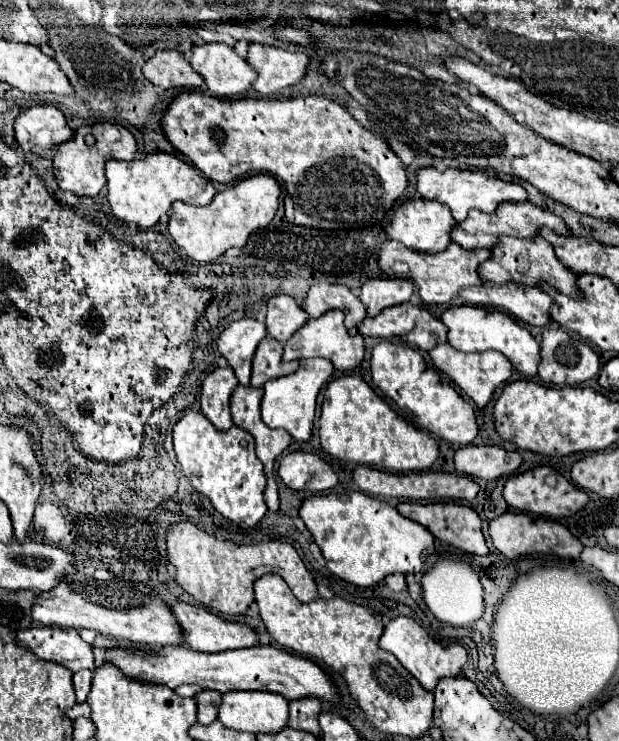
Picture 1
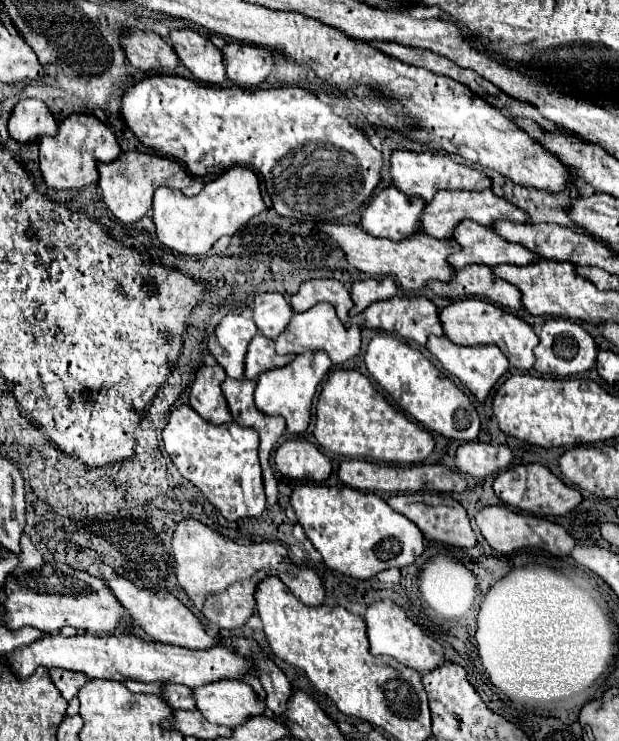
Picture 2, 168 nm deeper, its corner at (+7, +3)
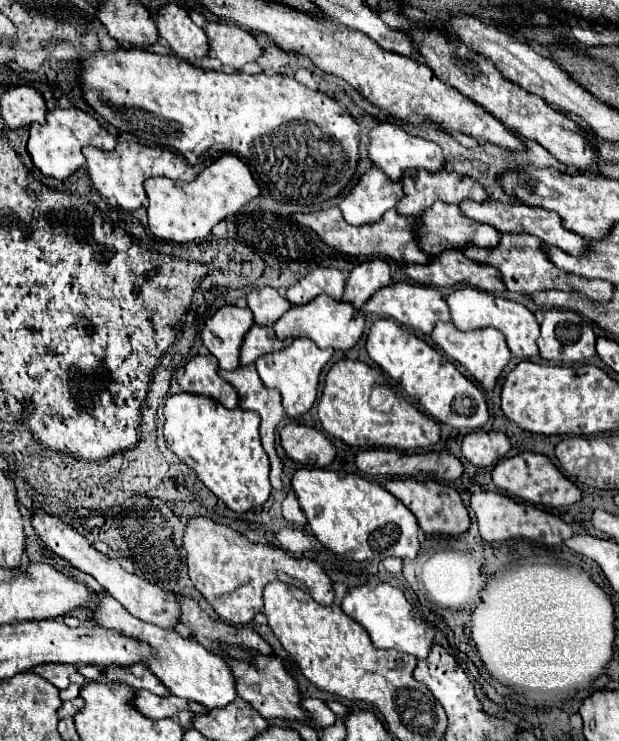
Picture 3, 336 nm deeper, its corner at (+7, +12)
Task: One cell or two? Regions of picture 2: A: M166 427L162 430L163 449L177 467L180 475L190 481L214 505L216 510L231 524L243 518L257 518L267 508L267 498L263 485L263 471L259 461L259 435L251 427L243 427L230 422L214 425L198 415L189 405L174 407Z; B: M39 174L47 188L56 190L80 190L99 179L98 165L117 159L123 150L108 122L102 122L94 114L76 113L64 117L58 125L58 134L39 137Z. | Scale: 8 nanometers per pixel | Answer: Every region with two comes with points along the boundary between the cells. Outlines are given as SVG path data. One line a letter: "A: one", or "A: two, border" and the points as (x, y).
A: one
B: one

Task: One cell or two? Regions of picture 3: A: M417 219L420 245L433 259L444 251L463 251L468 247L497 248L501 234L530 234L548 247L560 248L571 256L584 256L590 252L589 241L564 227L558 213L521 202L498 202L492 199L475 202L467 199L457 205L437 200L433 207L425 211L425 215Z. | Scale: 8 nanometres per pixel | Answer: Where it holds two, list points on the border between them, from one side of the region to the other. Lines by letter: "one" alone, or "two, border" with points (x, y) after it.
A: two, border (459, 205), (459, 209), (467, 217), (487, 223), (501, 233)

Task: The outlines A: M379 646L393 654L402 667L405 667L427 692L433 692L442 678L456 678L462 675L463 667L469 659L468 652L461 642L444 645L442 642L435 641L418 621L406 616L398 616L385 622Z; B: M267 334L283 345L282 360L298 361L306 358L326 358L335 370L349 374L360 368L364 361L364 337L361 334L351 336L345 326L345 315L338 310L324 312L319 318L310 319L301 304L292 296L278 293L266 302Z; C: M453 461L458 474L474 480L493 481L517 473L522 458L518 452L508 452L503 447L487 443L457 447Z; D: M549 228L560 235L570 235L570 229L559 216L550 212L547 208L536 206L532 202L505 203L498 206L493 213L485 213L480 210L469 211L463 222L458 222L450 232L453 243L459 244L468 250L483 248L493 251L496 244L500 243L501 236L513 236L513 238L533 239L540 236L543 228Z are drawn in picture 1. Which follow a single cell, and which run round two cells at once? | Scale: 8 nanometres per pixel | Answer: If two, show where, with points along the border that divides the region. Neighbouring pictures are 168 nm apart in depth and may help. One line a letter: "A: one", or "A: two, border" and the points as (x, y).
A: one
B: two, border (310, 319), (296, 331), (283, 345)
C: one
D: one

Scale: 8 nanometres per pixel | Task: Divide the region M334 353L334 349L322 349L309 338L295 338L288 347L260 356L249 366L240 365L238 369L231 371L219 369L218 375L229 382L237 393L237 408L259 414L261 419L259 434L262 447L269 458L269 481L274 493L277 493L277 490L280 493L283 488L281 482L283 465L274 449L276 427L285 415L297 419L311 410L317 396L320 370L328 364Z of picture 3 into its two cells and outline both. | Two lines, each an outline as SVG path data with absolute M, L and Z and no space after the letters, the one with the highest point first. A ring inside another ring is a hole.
M295 338L283 350L260 356L256 359L255 366L262 384L266 388L279 392L285 415L291 419L297 419L306 415L313 407L317 396L320 370L328 364L334 353L334 349L322 349L309 338Z
M255 363L249 364L249 366L242 366L238 367L235 370L223 370L219 369L218 375L221 378L226 380L231 384L238 396L238 407L245 411L253 411L259 414L259 419L261 419L259 434L261 439L262 447L266 452L266 455L269 458L270 464L270 472L269 472L269 481L274 493L281 492L283 488L283 482L281 482L281 476L283 474L283 465L281 458L278 457L278 454L275 447L275 432L276 427L282 422L285 416L285 410L282 406L281 396L279 395L278 391L275 389L266 388L264 384L262 384L262 380L260 380L260 375L258 375L257 368Z

